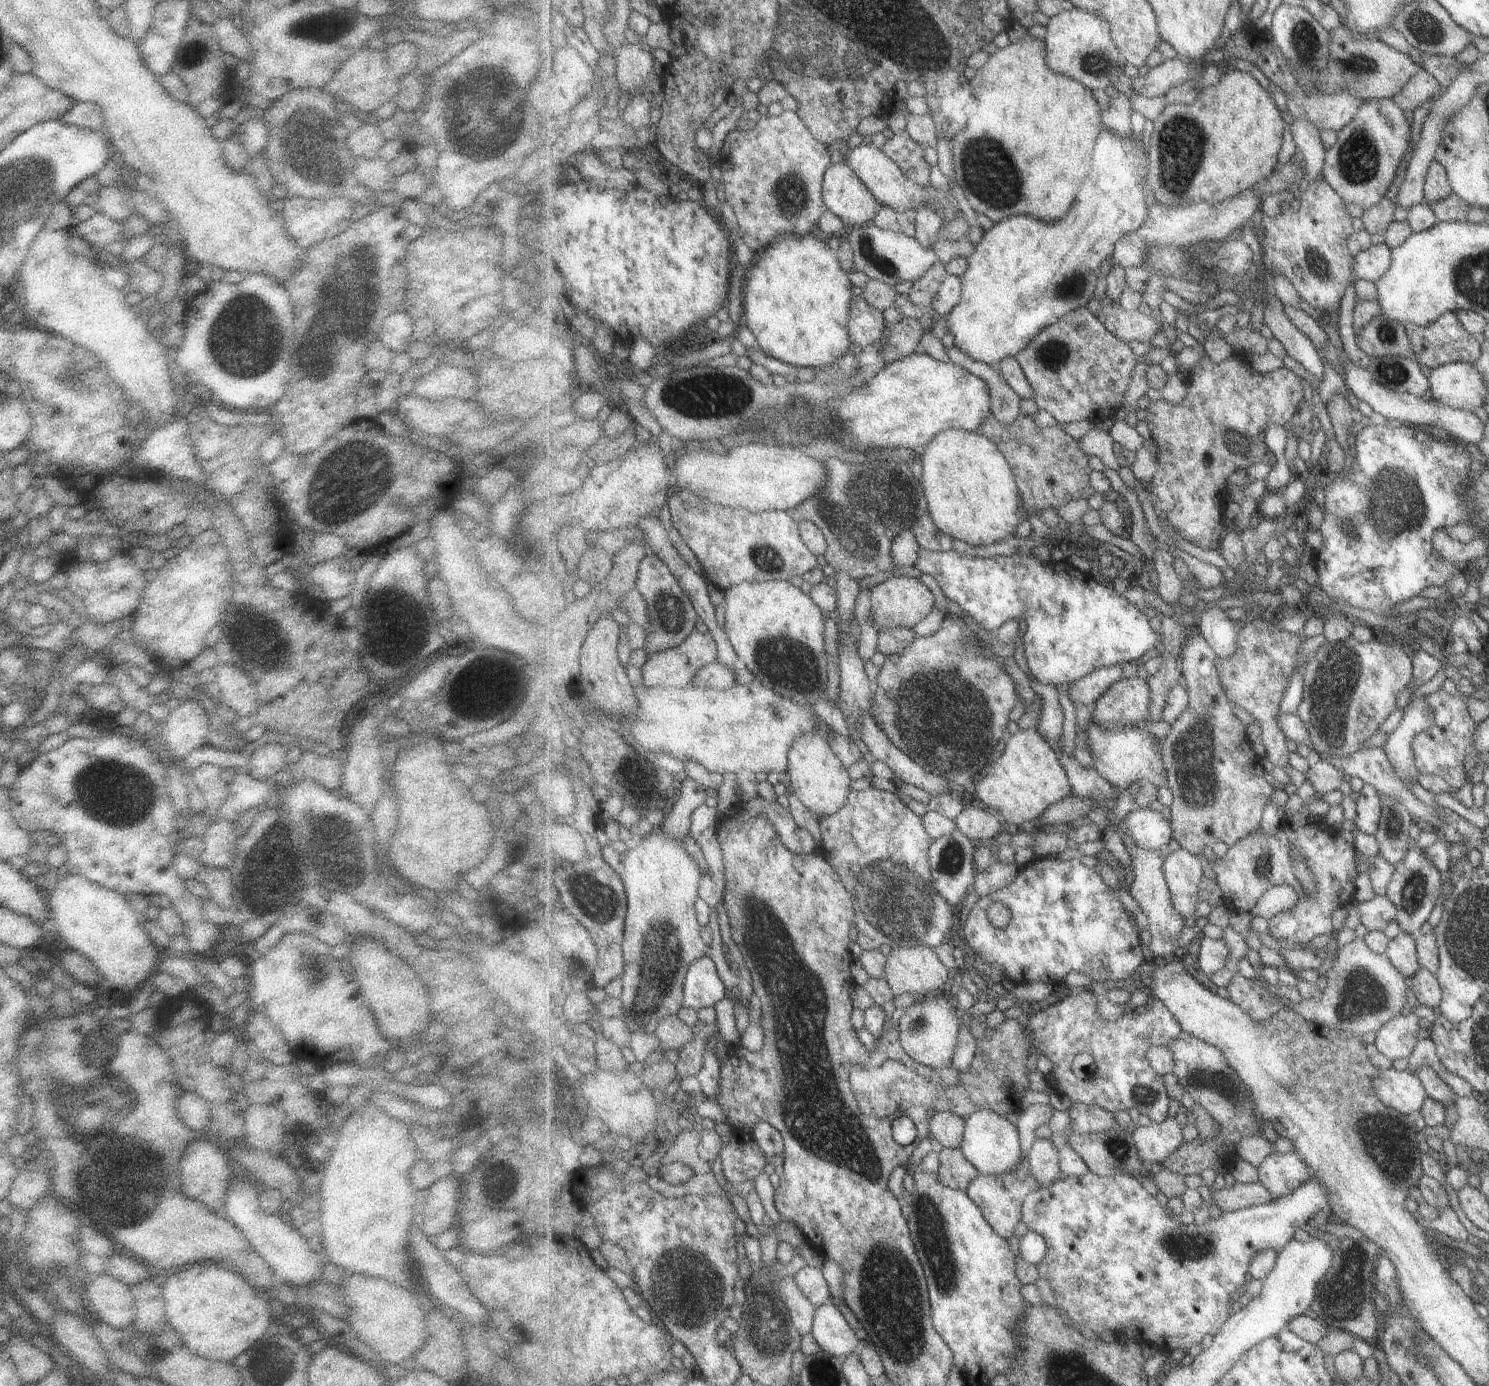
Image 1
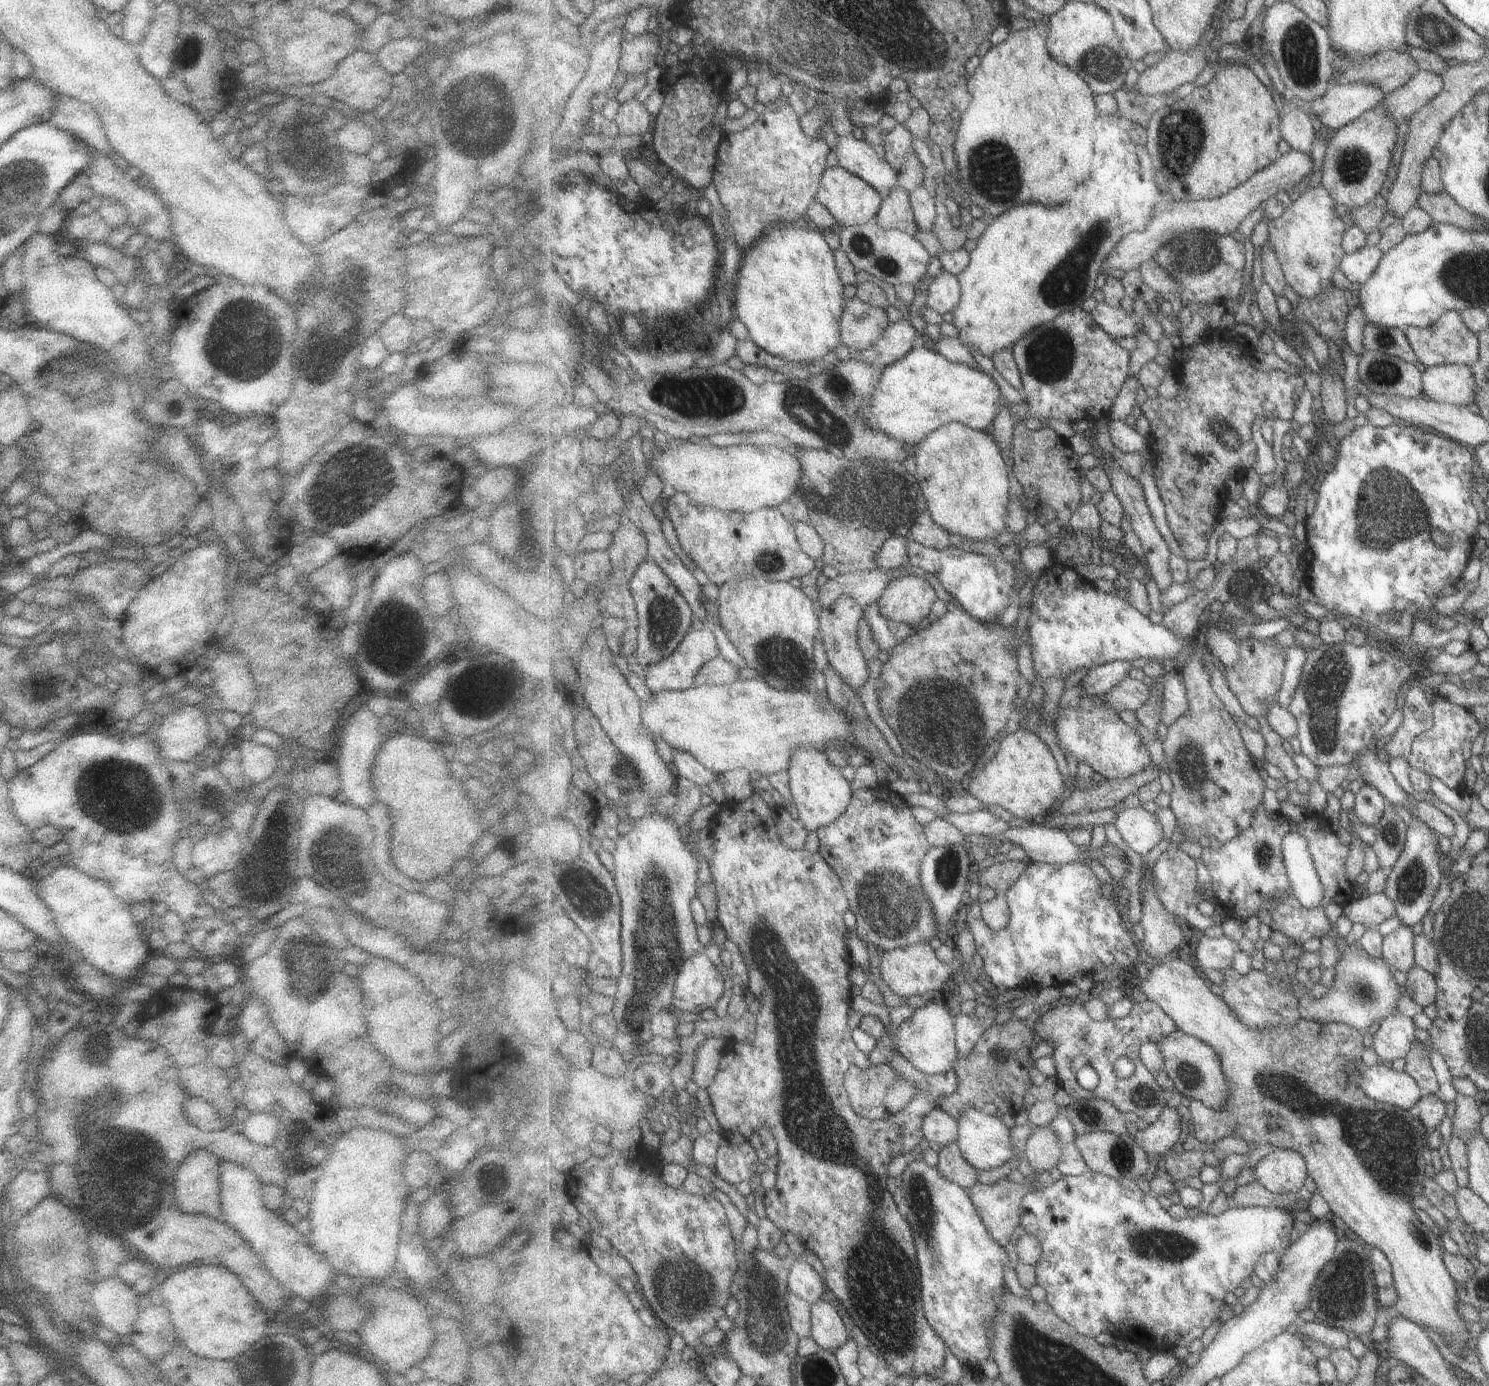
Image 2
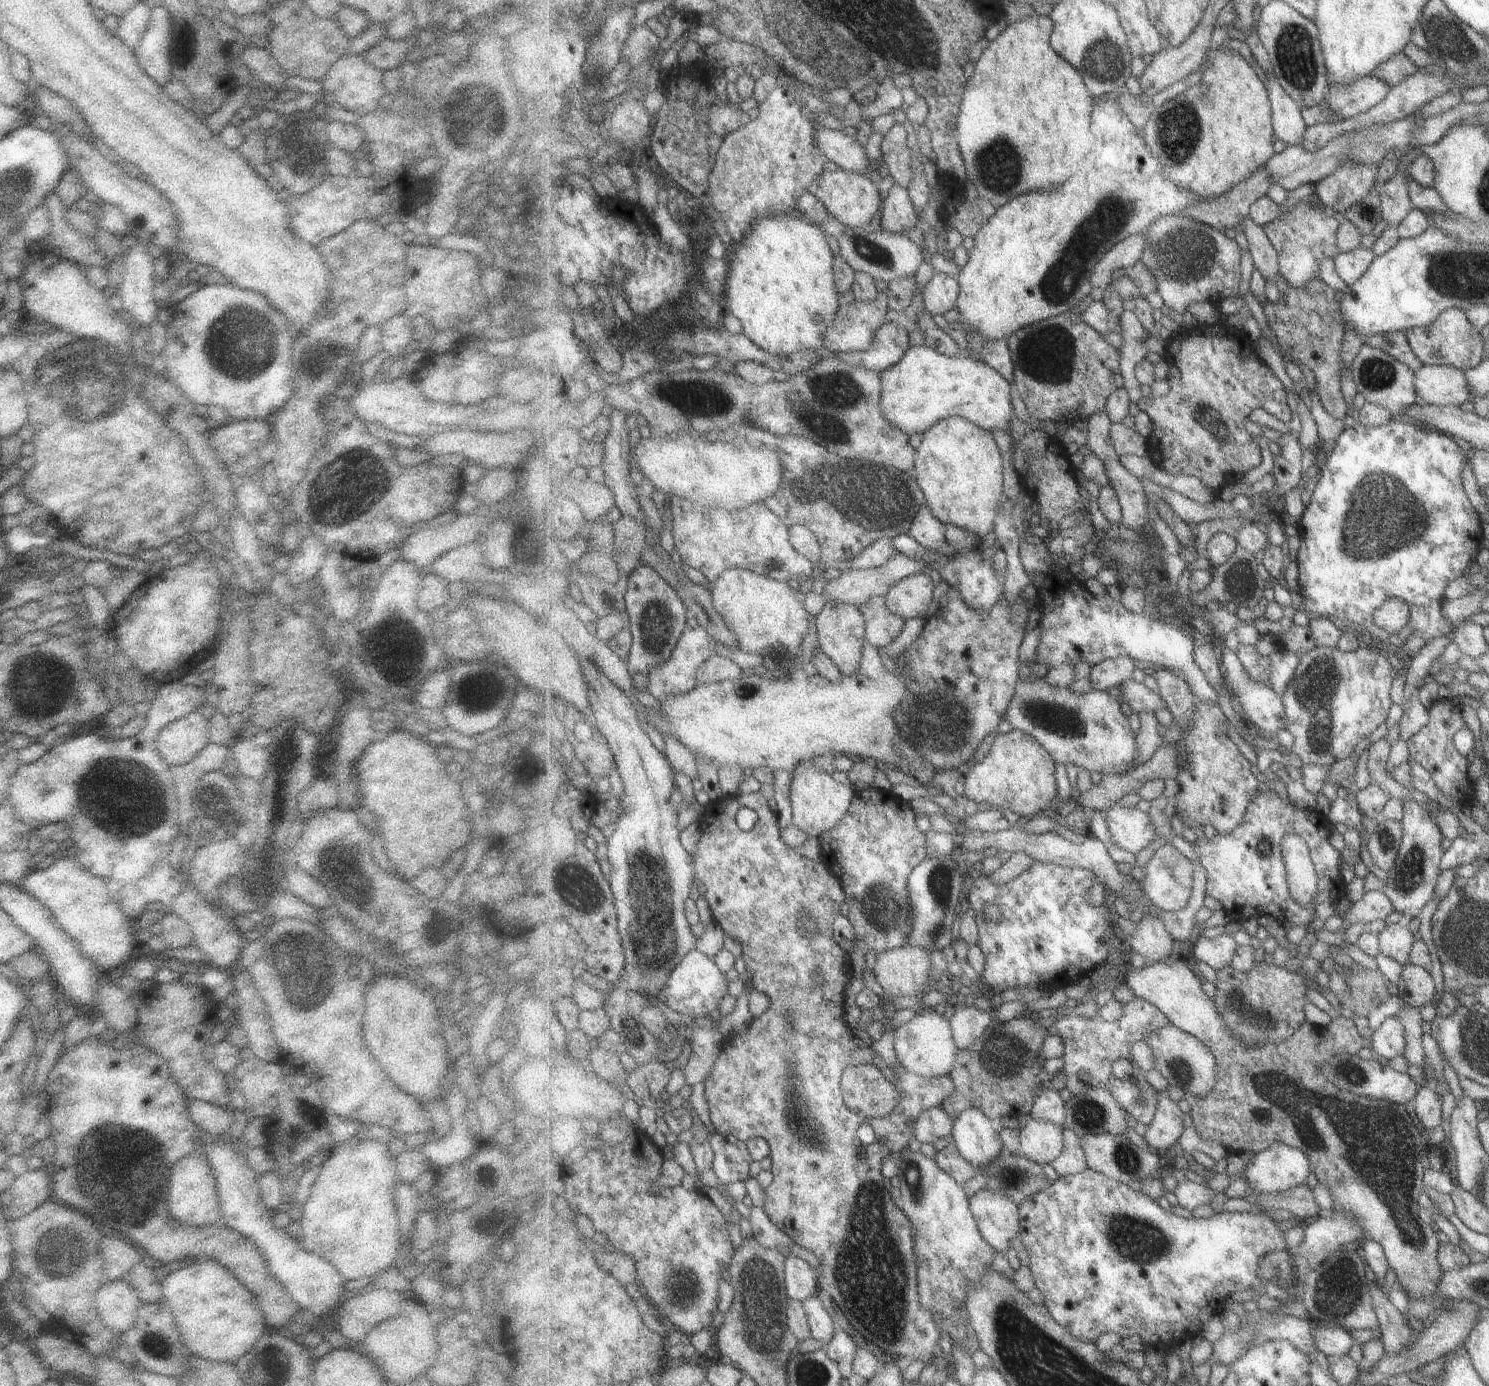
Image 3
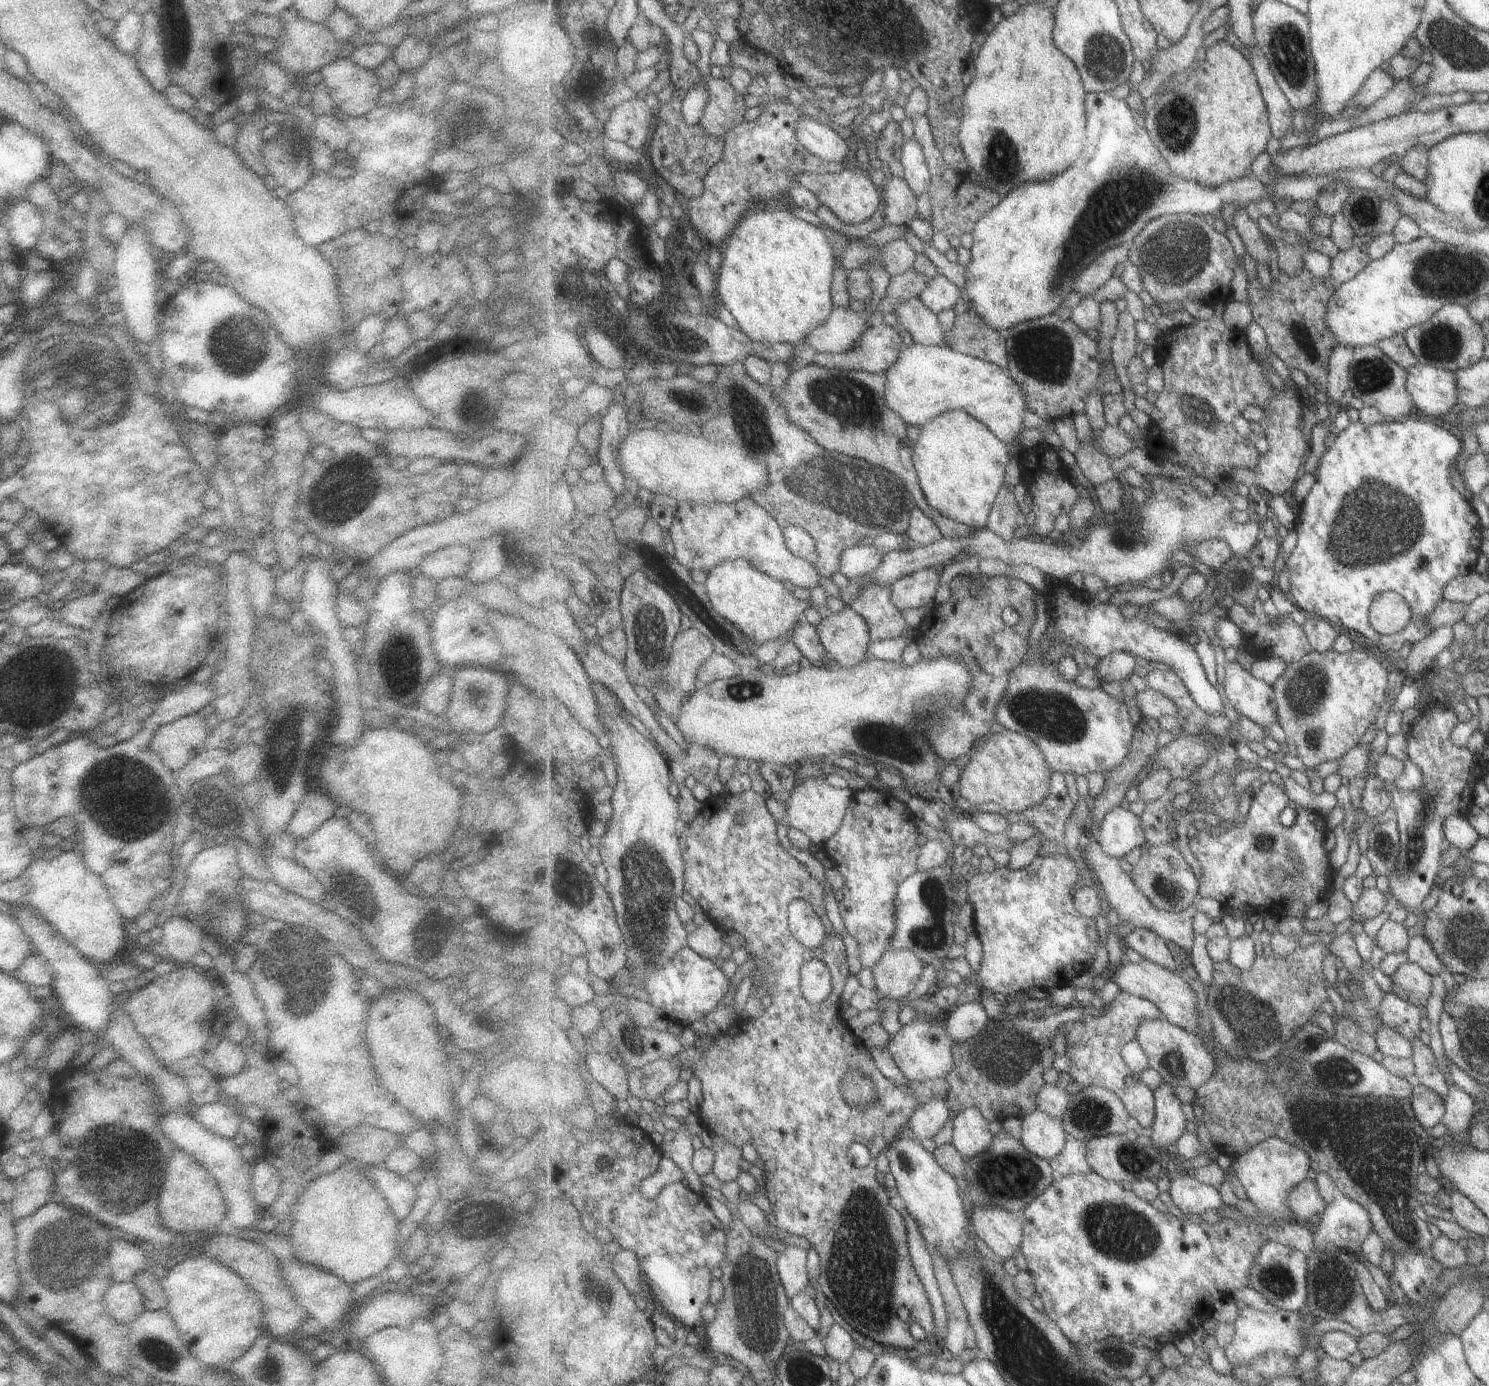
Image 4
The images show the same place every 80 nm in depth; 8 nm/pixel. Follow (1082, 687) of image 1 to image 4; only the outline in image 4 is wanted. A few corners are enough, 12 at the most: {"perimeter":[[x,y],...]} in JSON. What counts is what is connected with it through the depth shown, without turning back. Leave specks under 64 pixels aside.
{"perimeter":[[1117,651],[1094,668],[1102,684],[1126,682],[1138,666],[1130,652]]}

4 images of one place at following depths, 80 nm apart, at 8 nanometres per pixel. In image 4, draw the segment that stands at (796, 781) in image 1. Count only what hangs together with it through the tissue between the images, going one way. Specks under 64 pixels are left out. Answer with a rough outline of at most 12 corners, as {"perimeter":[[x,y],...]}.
{"perimeter":[[807,777],[790,793],[787,822],[822,854],[856,792]]}

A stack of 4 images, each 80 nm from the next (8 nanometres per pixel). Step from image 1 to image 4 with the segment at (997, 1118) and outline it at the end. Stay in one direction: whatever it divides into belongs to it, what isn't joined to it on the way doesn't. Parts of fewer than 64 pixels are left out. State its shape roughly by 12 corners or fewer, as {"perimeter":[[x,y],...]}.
{"perimeter":[[969,1107],[953,1119],[952,1143],[966,1159],[992,1148],[989,1120]]}

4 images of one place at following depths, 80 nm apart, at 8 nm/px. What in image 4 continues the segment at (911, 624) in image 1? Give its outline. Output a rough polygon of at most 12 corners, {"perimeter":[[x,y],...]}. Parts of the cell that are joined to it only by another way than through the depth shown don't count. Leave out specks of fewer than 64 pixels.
{"perimeter":[[931,567],[890,586],[901,610],[931,605],[939,569]]}

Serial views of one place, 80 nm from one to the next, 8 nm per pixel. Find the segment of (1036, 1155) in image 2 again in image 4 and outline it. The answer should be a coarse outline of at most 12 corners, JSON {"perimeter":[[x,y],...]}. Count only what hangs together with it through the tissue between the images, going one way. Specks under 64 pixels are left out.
{"perimeter":[[1035,1109],[1022,1119],[1021,1142],[1054,1159],[1066,1145],[1061,1119]]}

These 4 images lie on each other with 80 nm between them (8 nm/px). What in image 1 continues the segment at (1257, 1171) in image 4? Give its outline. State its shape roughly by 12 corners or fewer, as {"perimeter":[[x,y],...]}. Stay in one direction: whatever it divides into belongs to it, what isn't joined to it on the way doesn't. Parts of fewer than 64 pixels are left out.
{"perimeter":[[1295,1151],[1267,1156],[1258,1181],[1276,1198],[1314,1176]]}

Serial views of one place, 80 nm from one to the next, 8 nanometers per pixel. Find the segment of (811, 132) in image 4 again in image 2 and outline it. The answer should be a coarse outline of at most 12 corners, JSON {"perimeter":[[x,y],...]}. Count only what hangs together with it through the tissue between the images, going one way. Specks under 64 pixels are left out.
{"perimeter":[[836,136],[841,168],[883,198],[900,186],[891,164],[863,140]]}

